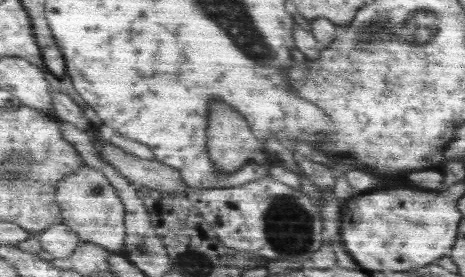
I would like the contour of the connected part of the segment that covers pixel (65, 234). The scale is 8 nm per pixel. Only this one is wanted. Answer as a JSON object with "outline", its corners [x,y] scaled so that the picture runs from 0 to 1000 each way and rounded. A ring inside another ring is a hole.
{"outline":[[[138,805],[101,819],[84,863],[90,899],[125,935],[146,928],[172,884],[163,838]]]}

